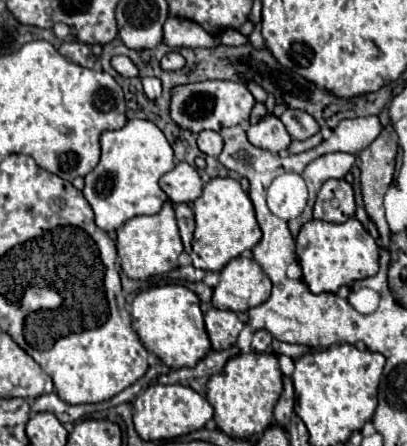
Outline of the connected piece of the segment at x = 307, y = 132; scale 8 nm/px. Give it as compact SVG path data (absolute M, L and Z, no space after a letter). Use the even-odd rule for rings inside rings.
M287 108L279 120L285 124L287 132L291 134L291 138L295 140L307 140L309 136L317 134L319 132L319 126L317 122L313 120L313 116L309 116L307 112L297 112L297 110L291 110Z

